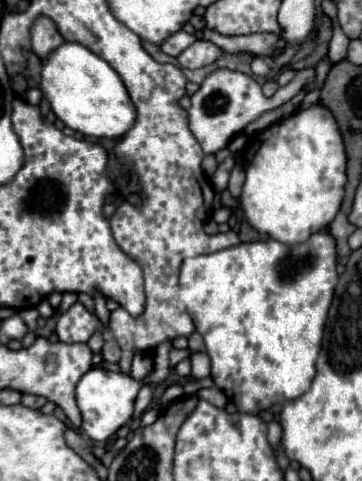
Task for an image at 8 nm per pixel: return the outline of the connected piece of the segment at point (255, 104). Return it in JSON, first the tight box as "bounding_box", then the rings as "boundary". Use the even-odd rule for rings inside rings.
{"bounding_box":[187,69,315,155],"boundary":[[[217,69],[203,81],[201,89],[195,95],[191,95],[191,107],[187,109],[189,131],[195,135],[205,155],[215,155],[217,151],[225,149],[235,135],[245,131],[247,125],[257,121],[263,113],[273,111],[275,107],[293,99],[303,89],[303,85],[307,85],[313,79],[315,79],[313,69],[297,71],[295,79],[289,85],[279,87],[273,97],[265,97],[261,93],[261,85],[253,81],[251,77],[237,71],[229,71],[229,69]]]}

